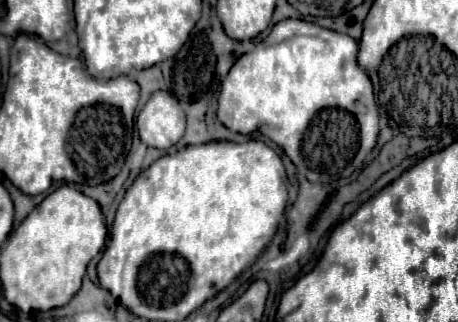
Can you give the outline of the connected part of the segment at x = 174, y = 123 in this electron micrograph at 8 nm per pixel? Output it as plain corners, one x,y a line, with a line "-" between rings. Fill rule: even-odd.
154,92
136,118
140,140
152,148
170,148
186,128
186,114
170,92

